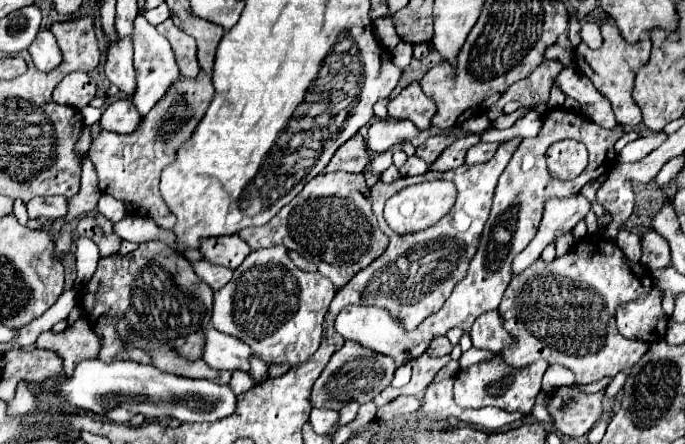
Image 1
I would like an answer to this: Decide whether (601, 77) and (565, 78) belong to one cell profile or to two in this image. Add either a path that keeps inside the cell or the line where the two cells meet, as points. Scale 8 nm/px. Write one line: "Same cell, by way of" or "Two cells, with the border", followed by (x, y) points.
Two cells, with the border (576, 67), (579, 72), (582, 72), (593, 82), (595, 88), (607, 100), (610, 100), (618, 123)

